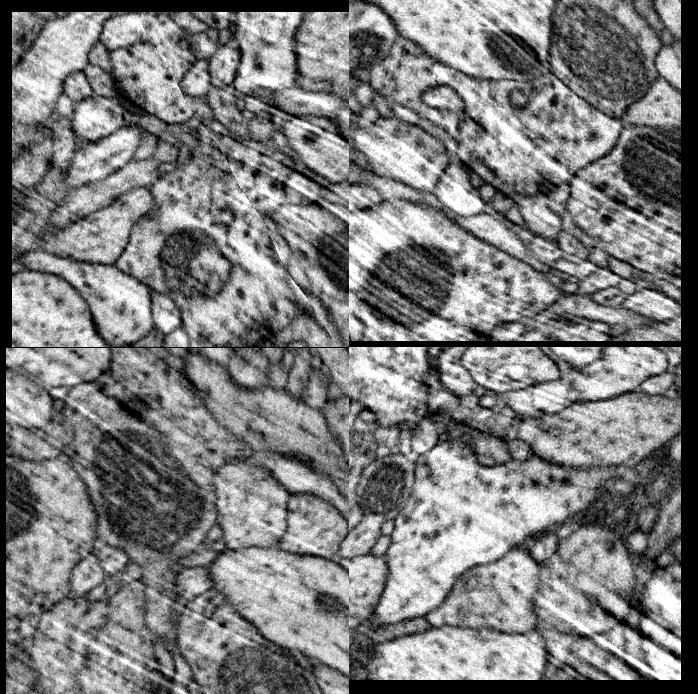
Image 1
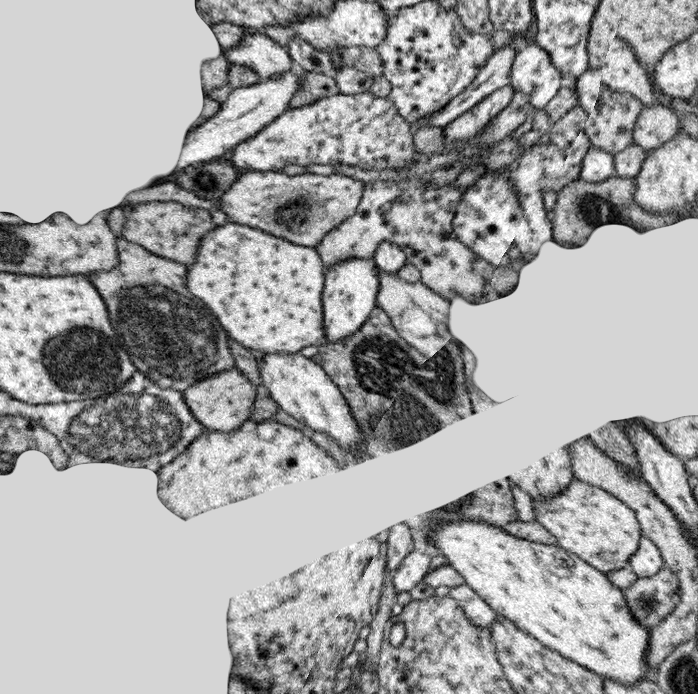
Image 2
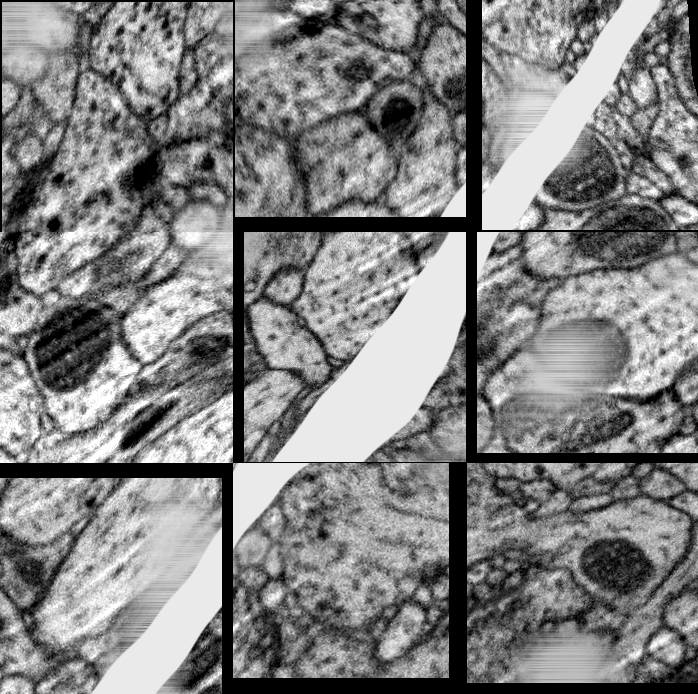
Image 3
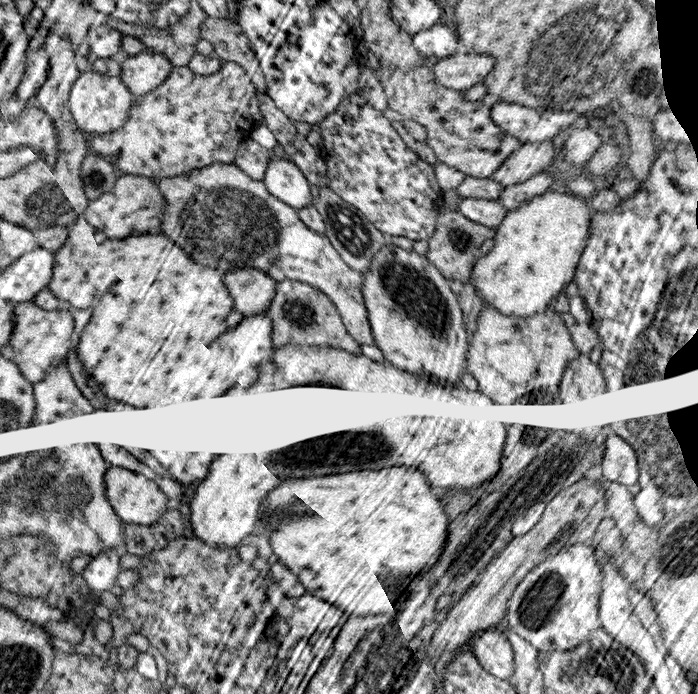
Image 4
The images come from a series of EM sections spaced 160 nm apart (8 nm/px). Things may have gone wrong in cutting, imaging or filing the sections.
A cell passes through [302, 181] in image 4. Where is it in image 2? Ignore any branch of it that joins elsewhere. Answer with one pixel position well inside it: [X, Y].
[388, 258]

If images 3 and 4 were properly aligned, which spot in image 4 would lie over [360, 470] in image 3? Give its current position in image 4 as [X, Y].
[215, 578]

